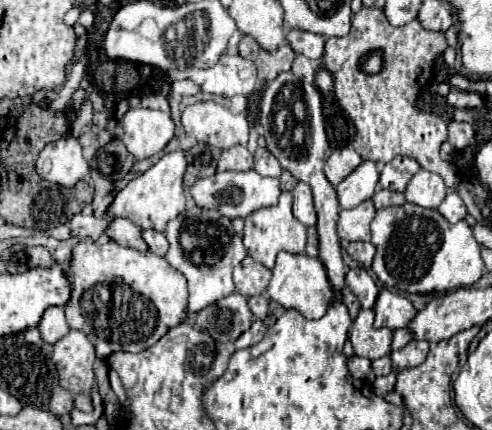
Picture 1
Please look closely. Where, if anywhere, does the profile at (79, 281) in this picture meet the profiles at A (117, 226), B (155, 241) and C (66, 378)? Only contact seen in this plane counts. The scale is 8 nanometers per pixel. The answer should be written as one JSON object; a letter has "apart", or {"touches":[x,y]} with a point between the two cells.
{"A":{"touches":[125,245]},"B":{"touches":[156,253]},"C":{"touches":[88,338]}}

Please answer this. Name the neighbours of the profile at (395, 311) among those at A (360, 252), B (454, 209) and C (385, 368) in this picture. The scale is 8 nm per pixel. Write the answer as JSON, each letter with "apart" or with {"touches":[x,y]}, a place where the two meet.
{"A":"apart","B":"apart","C":"apart"}

